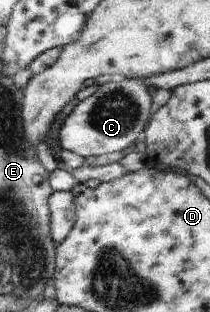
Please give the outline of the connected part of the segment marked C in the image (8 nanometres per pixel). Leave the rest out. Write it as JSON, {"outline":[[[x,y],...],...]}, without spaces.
{"outline":[[[115,74],[109,83],[101,85],[97,94],[80,101],[66,117],[59,133],[61,147],[83,158],[123,151],[135,143],[144,142],[147,123],[152,120],[151,109],[153,109],[153,97],[143,78]]]}

